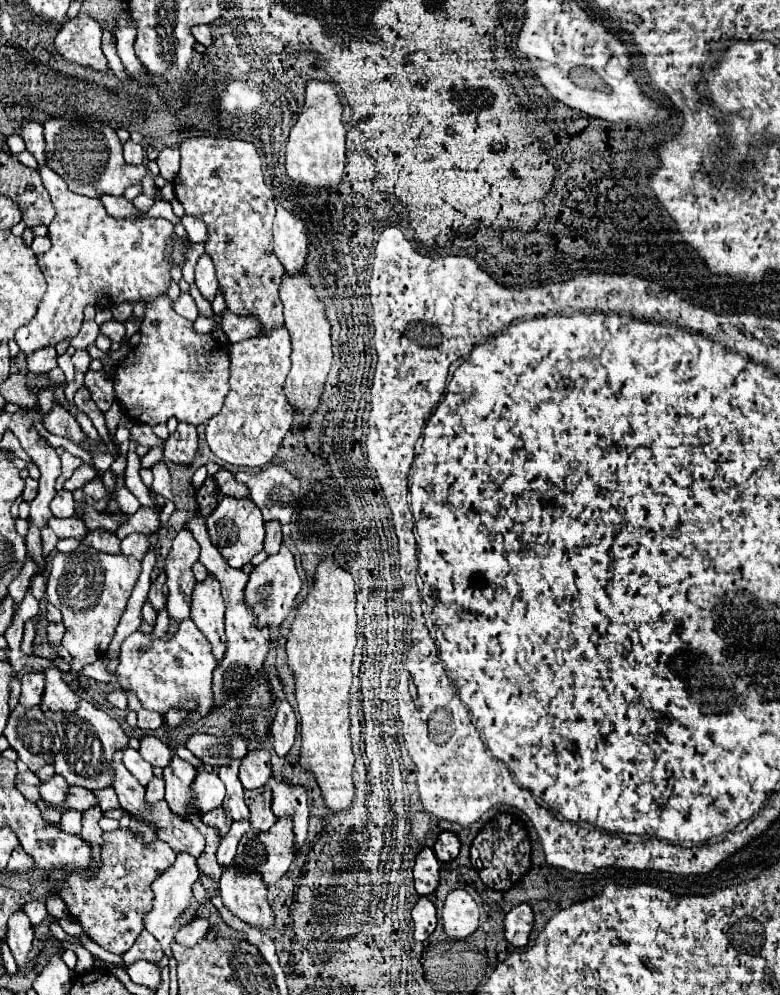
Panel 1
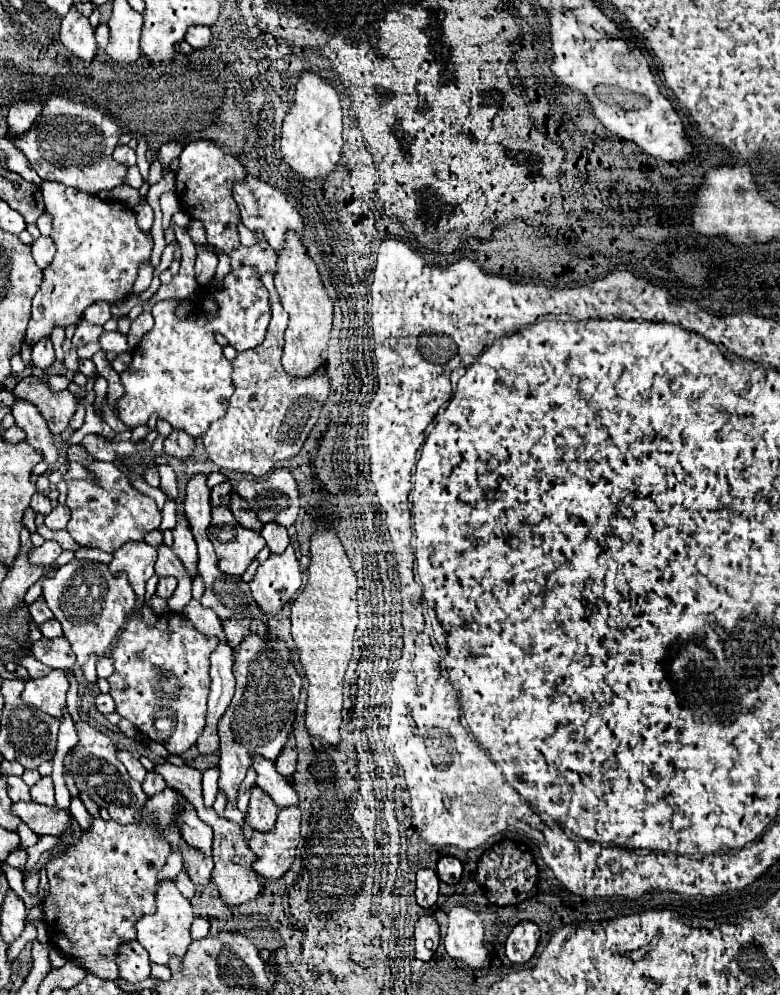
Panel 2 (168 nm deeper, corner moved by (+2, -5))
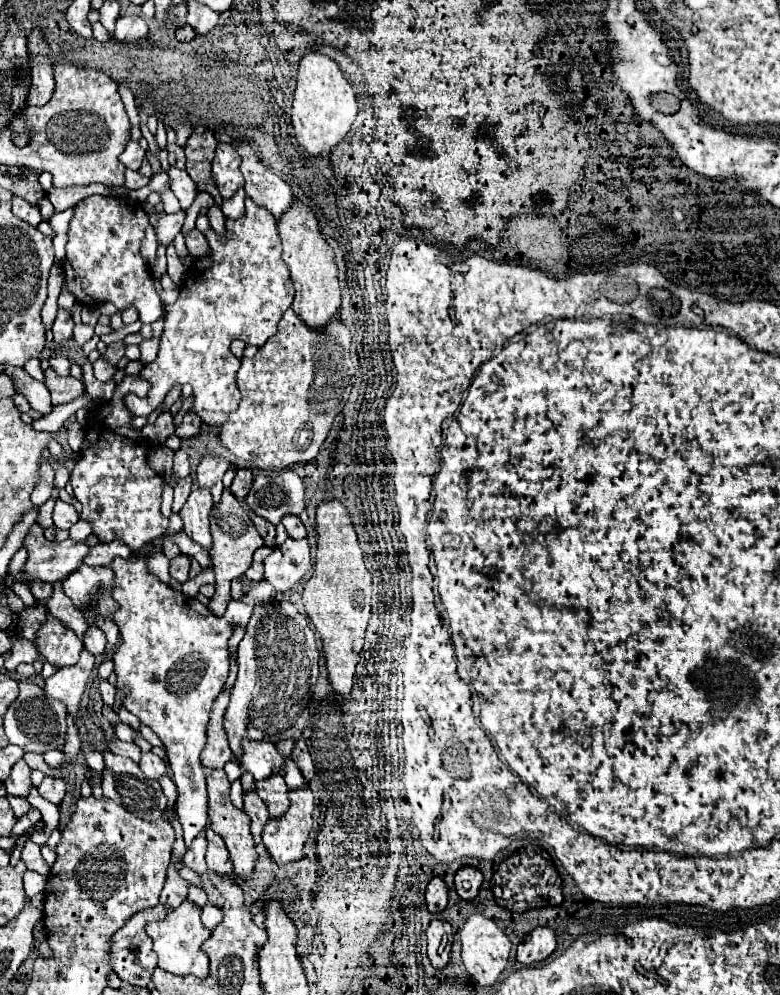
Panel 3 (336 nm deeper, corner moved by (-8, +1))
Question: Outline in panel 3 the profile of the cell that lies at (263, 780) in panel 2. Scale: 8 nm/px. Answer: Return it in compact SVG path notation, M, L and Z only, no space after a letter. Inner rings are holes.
M243 740L243 754L237 758L239 766L249 772L255 780L265 780L271 776L271 768L283 768L285 758L279 756L275 744L267 740Z

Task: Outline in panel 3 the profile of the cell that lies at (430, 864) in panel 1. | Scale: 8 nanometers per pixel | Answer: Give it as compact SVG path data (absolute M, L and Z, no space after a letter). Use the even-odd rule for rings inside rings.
M433 878L425 890L425 906L429 912L443 912L447 908L447 886L441 878Z

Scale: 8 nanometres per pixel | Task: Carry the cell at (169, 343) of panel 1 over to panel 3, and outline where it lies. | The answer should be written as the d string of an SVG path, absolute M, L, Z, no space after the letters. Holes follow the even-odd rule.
M245 198L245 216L237 220L225 220L225 234L217 234L211 228L203 236L207 238L209 254L205 258L195 260L189 266L189 268L199 268L199 270L191 270L187 274L179 290L177 302L171 306L165 306L165 332L161 336L159 354L155 362L147 364L141 370L141 376L151 382L151 392L147 398L127 396L127 408L131 408L133 416L149 416L153 410L159 408L159 404L163 402L163 398L175 384L183 386L185 382L189 382L193 386L193 396L195 396L193 410L197 412L197 416L209 426L221 426L227 420L227 416L235 412L241 400L241 392L235 384L235 374L241 366L241 360L237 360L231 354L229 350L231 340L239 338L245 344L263 346L277 332L277 324L283 312L293 302L295 292L289 280L289 268L281 260L277 220L271 212L267 212L267 208L261 208L253 200Z

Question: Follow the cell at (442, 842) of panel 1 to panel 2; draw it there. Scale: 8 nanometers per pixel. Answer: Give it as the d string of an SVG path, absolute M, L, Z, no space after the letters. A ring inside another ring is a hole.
M441 856L437 860L437 874L445 884L455 884L461 878L463 866L455 856Z

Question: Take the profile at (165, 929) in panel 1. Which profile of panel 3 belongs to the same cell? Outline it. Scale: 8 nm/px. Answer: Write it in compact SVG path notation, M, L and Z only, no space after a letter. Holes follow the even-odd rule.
M185 900L175 912L169 912L169 916L163 922L151 922L147 924L147 934L153 940L153 952L157 954L159 962L157 966L161 970L167 970L171 974L193 974L197 978L207 978L209 974L209 958L201 950L203 942L211 938L211 930L203 926L201 922L201 910L195 908L189 900Z

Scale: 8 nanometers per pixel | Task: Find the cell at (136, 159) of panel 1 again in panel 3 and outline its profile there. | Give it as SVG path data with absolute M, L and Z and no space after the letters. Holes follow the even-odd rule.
M129 140L127 146L125 146L125 150L123 150L123 154L119 156L119 160L125 164L125 168L139 170L141 162L143 162L143 156L145 156L145 150L137 142Z

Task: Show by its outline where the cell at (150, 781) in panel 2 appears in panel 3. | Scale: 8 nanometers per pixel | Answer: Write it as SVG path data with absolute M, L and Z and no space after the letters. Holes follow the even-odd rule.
M143 752L143 754L141 754L139 768L143 770L143 774L145 774L147 778L153 778L153 780L157 780L159 776L163 776L163 774L169 772L165 760L159 758L159 756L153 754L153 752Z

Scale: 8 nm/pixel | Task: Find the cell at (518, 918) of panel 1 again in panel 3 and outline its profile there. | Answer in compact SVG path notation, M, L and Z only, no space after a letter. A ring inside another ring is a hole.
M535 928L519 946L517 946L517 960L525 966L541 962L549 958L557 948L557 938L551 928Z

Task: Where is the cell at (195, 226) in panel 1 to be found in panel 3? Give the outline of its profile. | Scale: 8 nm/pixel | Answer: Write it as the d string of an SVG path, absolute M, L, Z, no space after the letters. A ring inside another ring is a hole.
M145 208L149 212L149 222L157 234L157 242L161 246L165 246L167 242L171 242L179 232L181 232L181 226L183 226L183 220L185 220L185 212L179 210L177 214L163 214L163 212L157 212L155 208Z

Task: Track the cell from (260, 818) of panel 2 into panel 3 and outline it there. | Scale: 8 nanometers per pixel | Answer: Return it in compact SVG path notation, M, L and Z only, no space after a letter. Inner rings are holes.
M273 772L269 778L265 778L261 782L255 782L255 786L257 786L259 798L269 808L271 818L281 816L287 810L287 804L289 804L287 794L289 794L289 790L287 790L287 784L285 784L281 772Z

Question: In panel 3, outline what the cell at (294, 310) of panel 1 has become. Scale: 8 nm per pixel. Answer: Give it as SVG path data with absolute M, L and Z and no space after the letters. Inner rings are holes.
M299 200L291 204L289 210L281 214L277 220L277 232L283 242L283 260L289 266L291 282L295 286L295 300L293 310L295 314L311 326L323 326L331 316L337 316L339 302L341 302L341 290L337 280L337 264L335 256L331 252L331 246L325 242L317 228L317 216L315 212Z

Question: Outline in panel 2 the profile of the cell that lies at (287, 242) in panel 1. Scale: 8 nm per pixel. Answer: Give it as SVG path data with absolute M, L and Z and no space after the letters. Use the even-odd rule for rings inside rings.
M247 174L247 180L237 184L233 188L233 198L241 210L241 218L243 224L249 230L263 230L267 236L267 242L279 252L285 248L285 236L287 232L295 232L295 234L303 234L303 218L299 216L299 212L291 206L291 202L287 202L285 194L281 194L279 190L271 188L269 184L257 180L255 176Z

